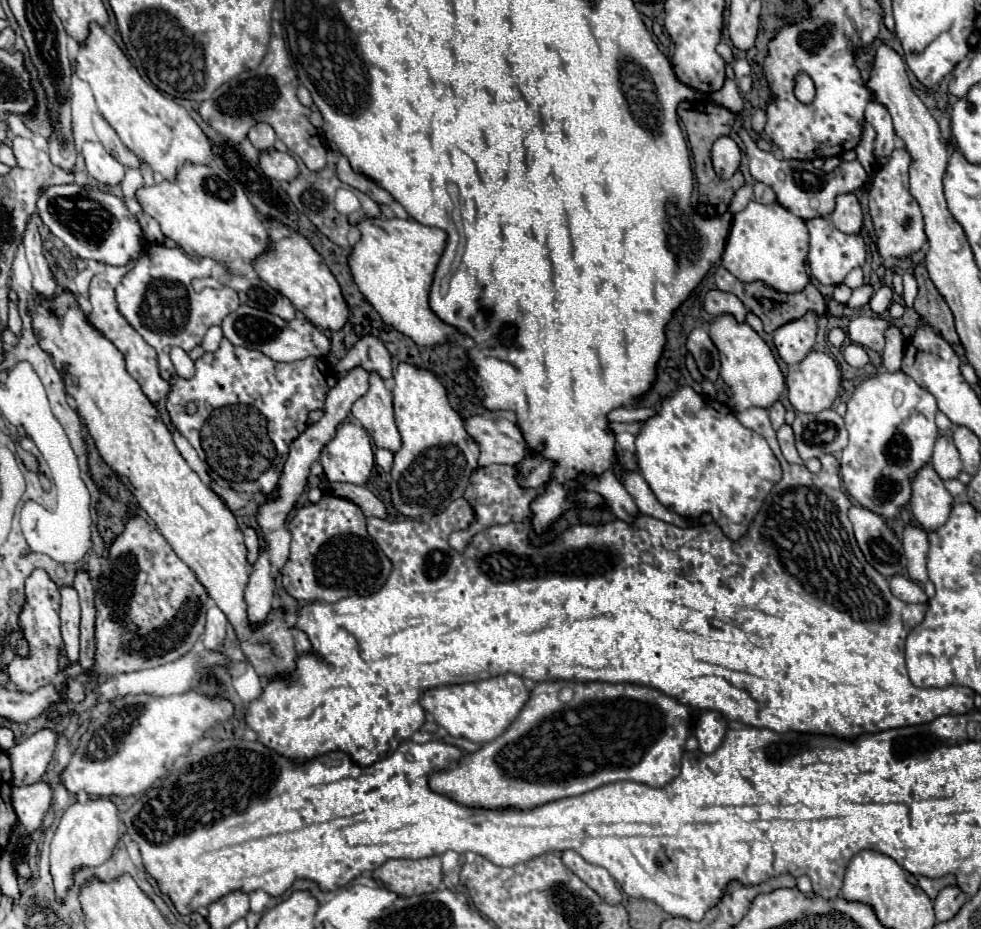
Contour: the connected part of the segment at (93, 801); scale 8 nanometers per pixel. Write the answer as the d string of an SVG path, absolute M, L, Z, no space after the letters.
M87 798L85 802L71 804L55 830L51 842L51 876L55 884L57 898L65 898L69 886L73 884L73 872L85 866L99 866L109 860L115 844L119 840L119 810L111 798Z

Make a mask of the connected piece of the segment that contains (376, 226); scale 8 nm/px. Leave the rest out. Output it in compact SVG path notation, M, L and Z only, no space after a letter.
M367 218L359 222L359 230L361 240L353 246L349 266L359 290L381 314L383 322L421 346L445 344L451 336L459 338L459 330L445 324L429 306L429 290L447 244L447 232L401 218Z

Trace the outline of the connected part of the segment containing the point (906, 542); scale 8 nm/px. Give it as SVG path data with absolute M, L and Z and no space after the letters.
M907 526L903 532L903 548L907 556L907 572L909 578L915 582L925 584L927 582L927 550L929 550L929 540L927 532L923 532L917 526Z

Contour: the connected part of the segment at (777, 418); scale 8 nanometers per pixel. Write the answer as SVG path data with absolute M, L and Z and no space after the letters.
M775 402L775 404L771 404L767 408L767 412L769 412L769 420L771 420L773 428L779 430L785 424L785 408L783 408L783 404L781 402Z

